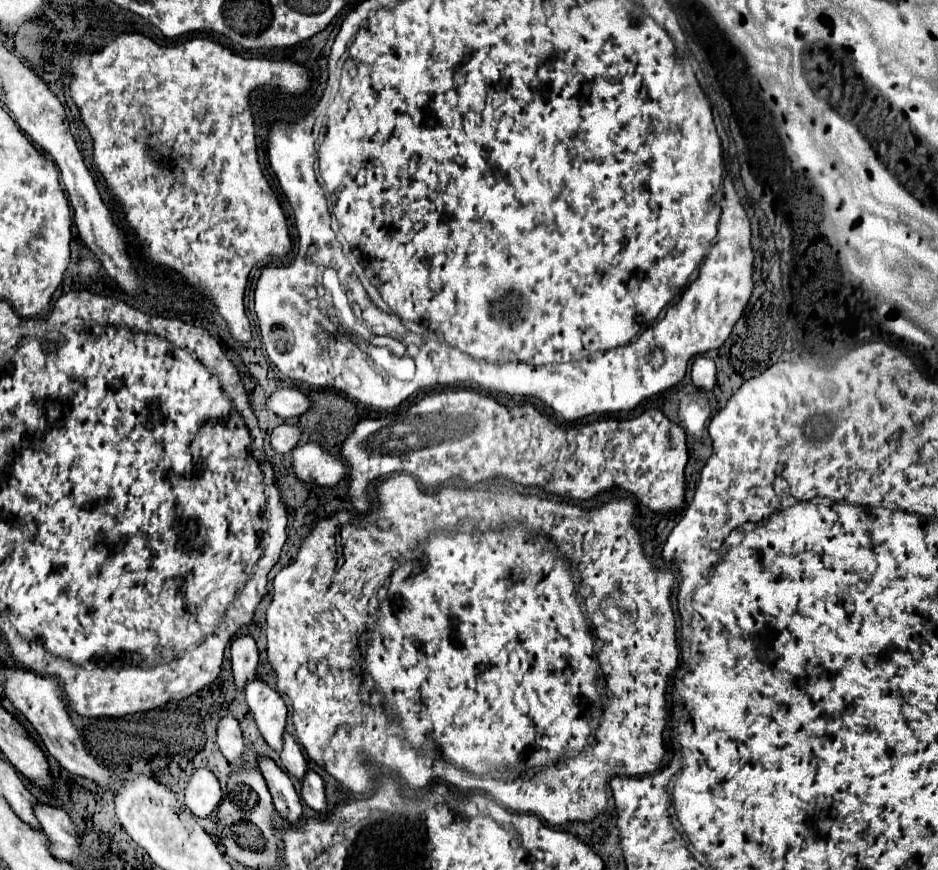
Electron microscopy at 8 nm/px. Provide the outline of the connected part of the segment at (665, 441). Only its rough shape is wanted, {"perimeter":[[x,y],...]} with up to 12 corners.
{"perimeter":[[449,388],[342,446],[348,496],[510,478],[588,500],[684,502],[684,430],[658,409],[563,428]]}

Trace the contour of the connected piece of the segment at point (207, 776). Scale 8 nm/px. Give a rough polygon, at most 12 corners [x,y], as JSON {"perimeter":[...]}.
{"perimeter":[[210,770],[192,774],[184,802],[194,816],[208,818],[222,802]]}

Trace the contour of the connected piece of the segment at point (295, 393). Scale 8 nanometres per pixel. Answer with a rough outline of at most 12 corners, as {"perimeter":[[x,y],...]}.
{"perimeter":[[296,388],[276,390],[268,408],[280,418],[302,416],[310,400]]}

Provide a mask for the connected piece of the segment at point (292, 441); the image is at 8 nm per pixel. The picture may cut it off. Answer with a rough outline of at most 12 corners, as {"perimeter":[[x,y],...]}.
{"perimeter":[[282,424],[272,432],[274,450],[284,454],[298,444],[298,426]]}

